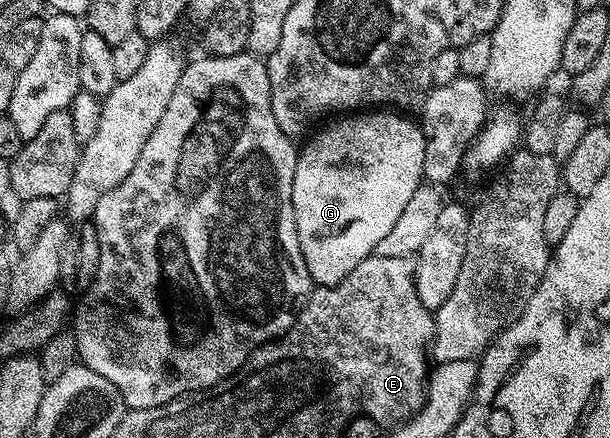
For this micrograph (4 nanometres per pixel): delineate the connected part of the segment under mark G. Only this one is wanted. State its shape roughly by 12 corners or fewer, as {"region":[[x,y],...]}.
{"region":[[358,111],[292,179],[315,286],[348,279],[423,184],[426,137]]}

